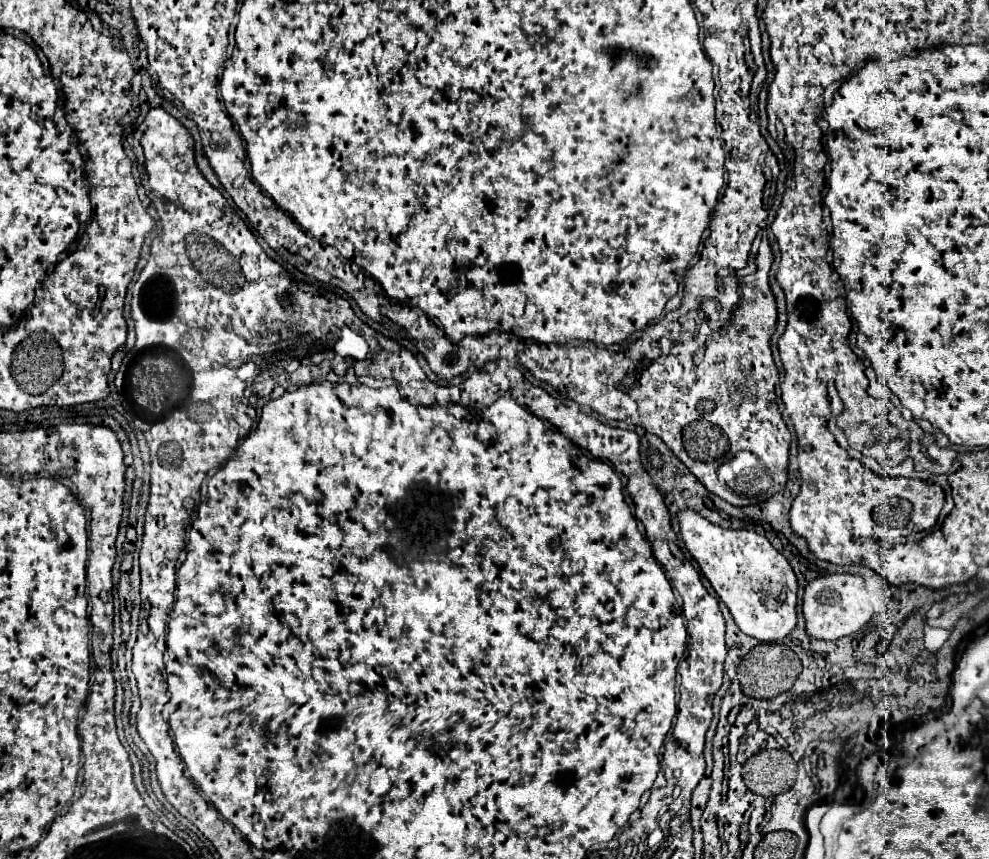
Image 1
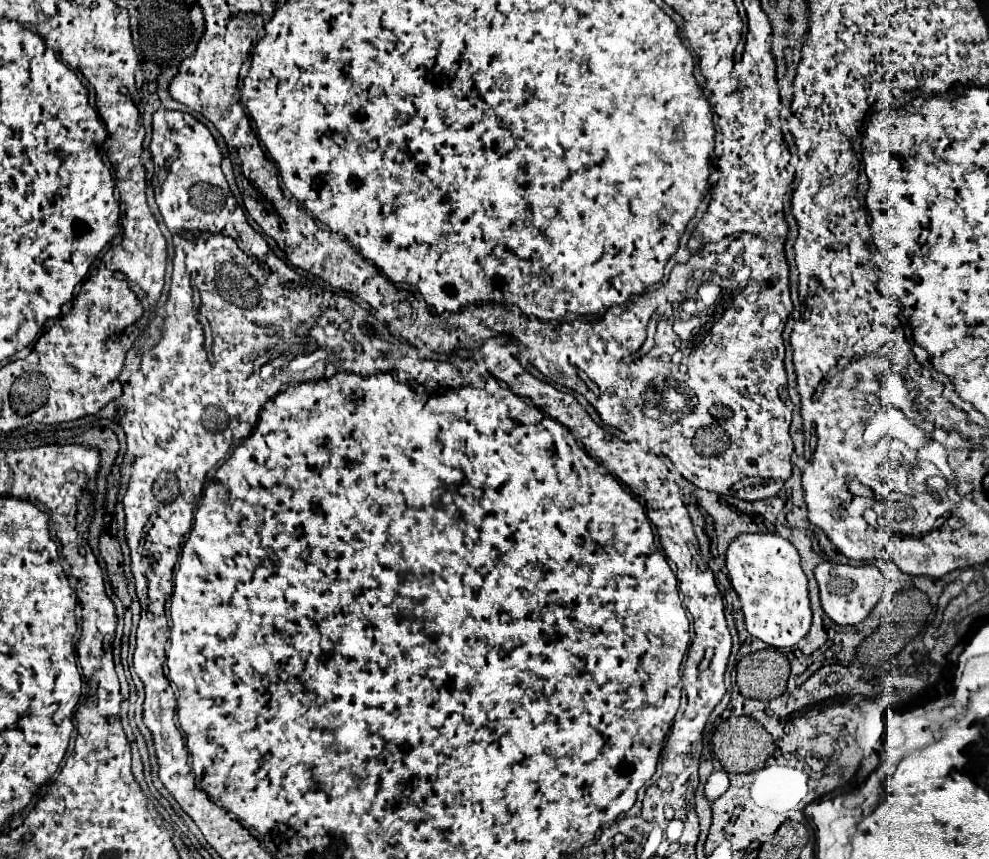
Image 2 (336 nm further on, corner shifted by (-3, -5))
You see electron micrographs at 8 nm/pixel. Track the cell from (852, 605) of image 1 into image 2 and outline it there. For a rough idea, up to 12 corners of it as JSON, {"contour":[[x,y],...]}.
{"contour":[[875,565],[815,567],[821,605],[839,625],[861,623],[885,591]]}

